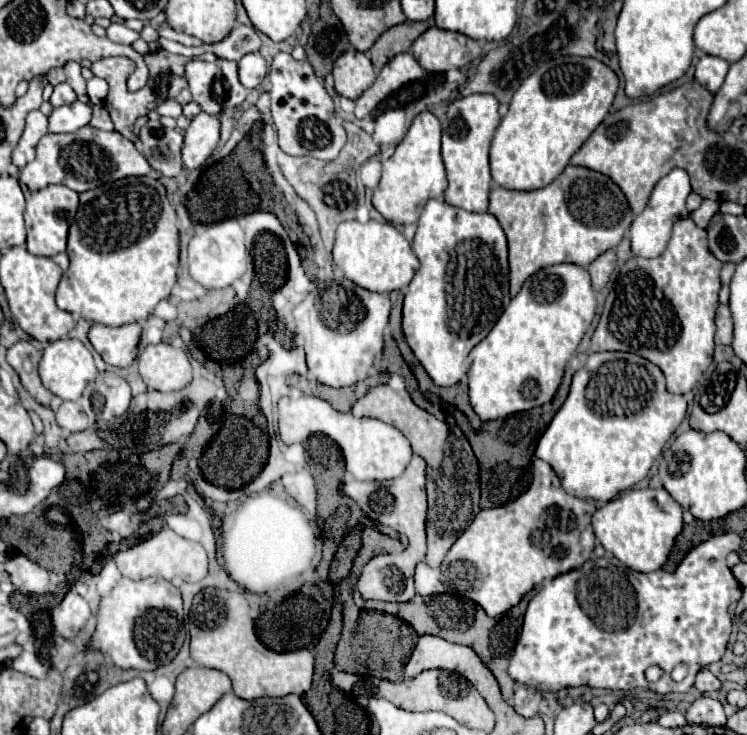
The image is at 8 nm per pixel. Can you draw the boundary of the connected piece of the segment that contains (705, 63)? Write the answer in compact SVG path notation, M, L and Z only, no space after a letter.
M702 55L698 65L696 65L696 79L708 91L716 93L722 87L722 83L724 83L728 67L730 67L730 63L726 59L722 59L722 57Z

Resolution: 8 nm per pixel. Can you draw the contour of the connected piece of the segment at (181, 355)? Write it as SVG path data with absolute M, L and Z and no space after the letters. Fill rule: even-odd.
M168 343L148 345L138 357L144 383L158 391L178 391L192 381L192 365L184 349Z

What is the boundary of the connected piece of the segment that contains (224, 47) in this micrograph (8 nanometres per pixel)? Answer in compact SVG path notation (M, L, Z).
M236 25L226 39L210 45L212 53L230 61L240 61L246 53L254 53L258 49L260 49L260 37L256 29L248 25Z

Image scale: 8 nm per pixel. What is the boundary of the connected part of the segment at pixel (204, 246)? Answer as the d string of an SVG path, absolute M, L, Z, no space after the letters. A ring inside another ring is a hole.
M224 219L218 223L202 225L200 233L196 233L188 245L188 263L190 275L204 287L224 289L240 279L246 271L246 247L244 247L245 231L236 219Z

